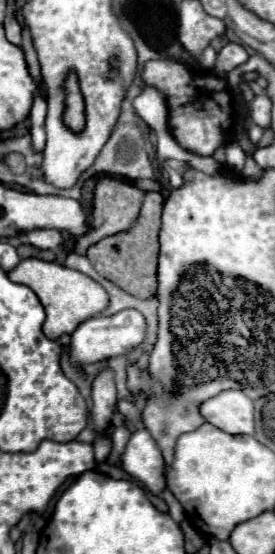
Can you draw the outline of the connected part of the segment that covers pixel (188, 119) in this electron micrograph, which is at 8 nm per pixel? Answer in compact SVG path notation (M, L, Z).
M228 42L216 58L216 66L212 72L204 72L195 75L184 64L170 60L170 58L158 58L148 60L144 64L144 70L140 74L144 86L152 86L160 90L166 98L168 106L168 128L174 140L184 148L200 156L212 156L222 144L226 144L228 132L232 127L232 98L228 80L222 74L228 74L236 66L242 66L248 60L248 52L234 42Z

